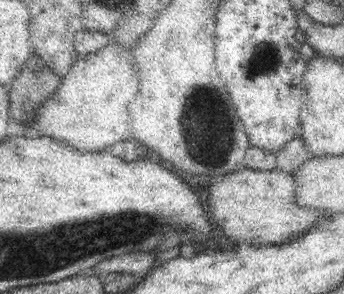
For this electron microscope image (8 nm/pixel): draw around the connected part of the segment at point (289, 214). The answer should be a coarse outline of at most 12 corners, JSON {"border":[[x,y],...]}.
{"border":[[241,167],[209,187],[234,241],[292,243],[326,217],[298,205],[294,176]]}

